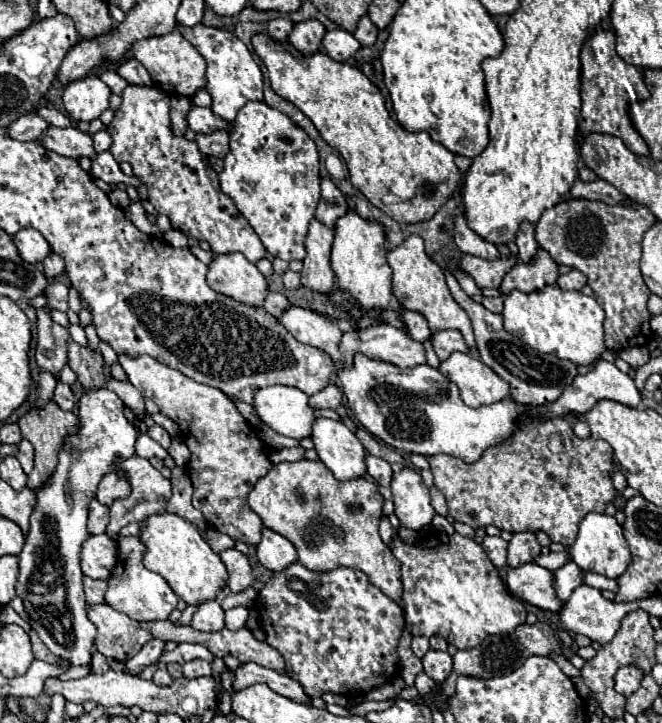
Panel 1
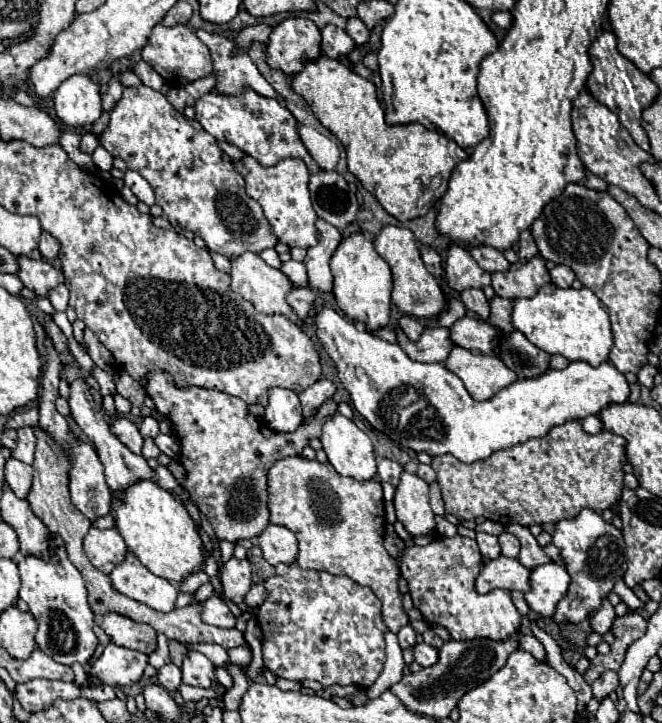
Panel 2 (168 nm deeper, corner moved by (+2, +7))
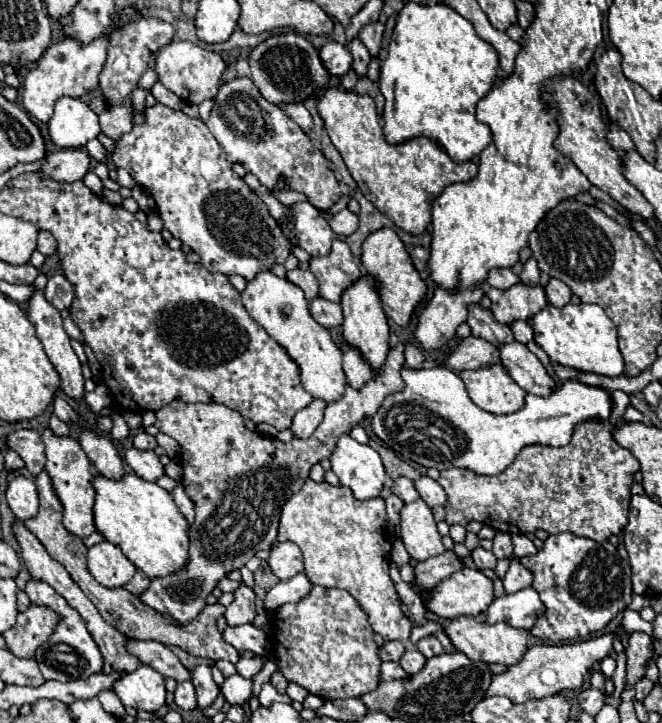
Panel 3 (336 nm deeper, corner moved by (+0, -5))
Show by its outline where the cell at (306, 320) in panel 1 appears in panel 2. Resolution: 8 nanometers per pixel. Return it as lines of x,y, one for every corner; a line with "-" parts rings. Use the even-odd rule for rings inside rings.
328,306
316,308
316,314
312,316
312,326
326,354
336,364
338,380
348,390
354,408
376,430
384,432
388,438
392,438
404,448
426,452
430,456
452,454
464,464
484,460
496,450
522,444
530,438
542,438
548,434
552,426
564,424
568,420
580,420
590,414
598,414
606,404
626,402
630,396
630,386
624,374
618,372
614,364
602,362
600,366
590,366
586,362
570,362
570,366
564,370
550,370
546,372
546,376
538,376
534,380
516,380
508,388
500,390
494,398
484,400
484,402
474,402
470,394
466,392
462,380
454,376
446,366
438,362
424,364
424,362
410,360
398,344
386,342
372,332
358,330
348,318
340,316
336,310

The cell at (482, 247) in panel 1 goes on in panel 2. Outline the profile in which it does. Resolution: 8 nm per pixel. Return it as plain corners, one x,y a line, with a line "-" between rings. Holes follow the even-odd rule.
468,246
468,252
486,272
504,272
510,266
504,254
492,246

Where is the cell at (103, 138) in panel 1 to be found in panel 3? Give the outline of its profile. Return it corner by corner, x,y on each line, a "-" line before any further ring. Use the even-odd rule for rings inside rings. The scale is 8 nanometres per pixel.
68,148
46,152
44,164
40,166
40,176
50,178
56,182
76,182
82,180
84,174
90,170
90,156
84,150

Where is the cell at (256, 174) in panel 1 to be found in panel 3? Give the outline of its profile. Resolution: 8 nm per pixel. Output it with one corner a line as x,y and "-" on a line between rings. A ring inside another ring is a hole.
300,202
290,208
296,226
298,246
310,252
312,256
326,256
330,252
330,244
334,240
334,232
328,220
308,202

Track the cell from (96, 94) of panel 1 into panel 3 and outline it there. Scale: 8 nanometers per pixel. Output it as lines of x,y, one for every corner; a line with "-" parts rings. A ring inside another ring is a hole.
60,98
54,106
54,116
48,122
48,132
50,132
50,140
58,148
84,148
88,140
92,140
100,134
100,124
98,124
98,116
82,100

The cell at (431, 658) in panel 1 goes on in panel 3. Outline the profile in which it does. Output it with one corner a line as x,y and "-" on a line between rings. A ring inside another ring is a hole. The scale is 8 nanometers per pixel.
414,650
414,652
404,652
402,658
398,660
398,664
406,670
406,674
416,674
416,672
420,672
420,668
424,668
426,658
424,658
418,650

